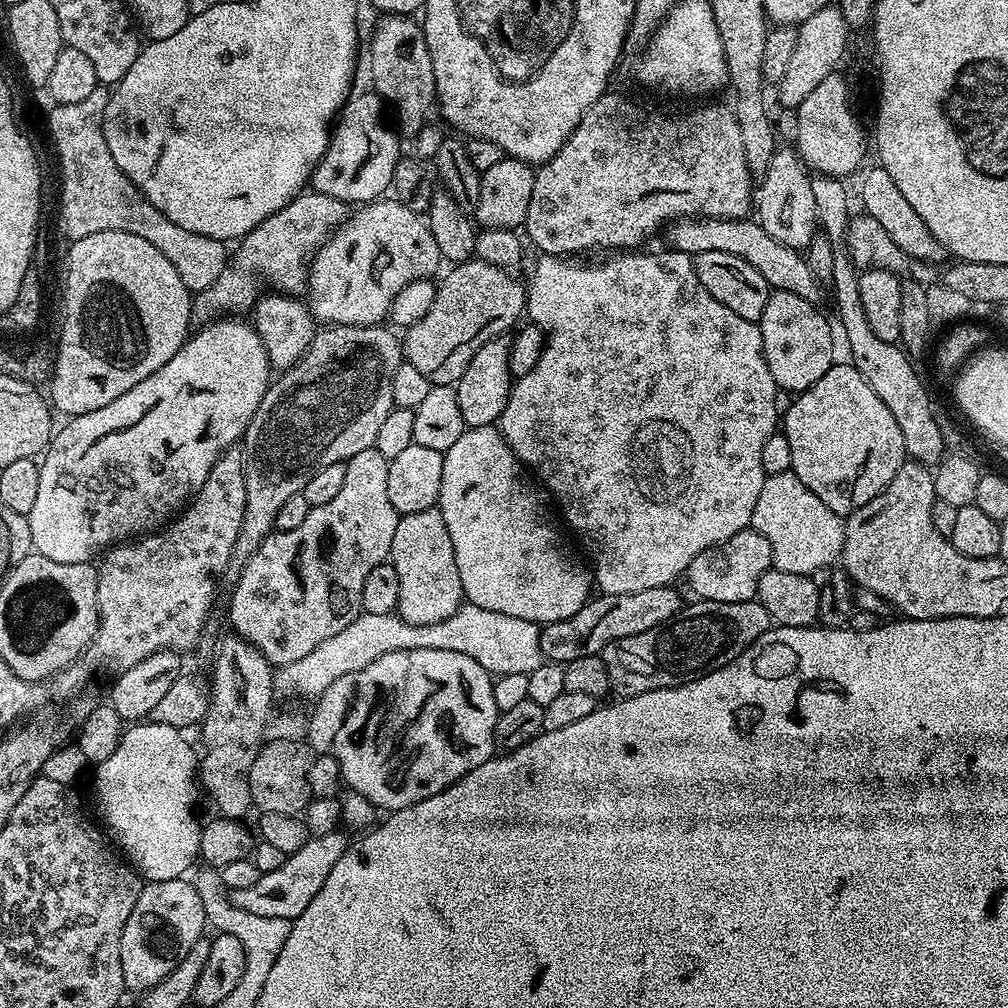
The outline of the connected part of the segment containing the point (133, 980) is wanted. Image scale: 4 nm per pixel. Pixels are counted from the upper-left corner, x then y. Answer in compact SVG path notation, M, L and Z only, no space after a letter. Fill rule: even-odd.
M187 879L153 880L145 883L138 894L138 902L134 902L134 910L130 910L130 918L126 918L126 926L122 930L122 978L125 989L132 988L137 994L143 994L154 987L170 970L190 954L190 946L194 946L205 935L206 921L202 898L198 898L195 883Z

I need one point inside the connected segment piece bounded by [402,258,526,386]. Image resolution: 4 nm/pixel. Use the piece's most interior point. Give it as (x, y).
(476, 302)

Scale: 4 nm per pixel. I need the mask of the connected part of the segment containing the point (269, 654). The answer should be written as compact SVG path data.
M375 446L362 450L362 454L354 454L354 458L346 462L346 482L342 482L337 496L322 506L314 506L294 530L273 531L239 569L240 578L228 600L231 631L254 645L269 664L283 666L306 658L310 650L346 630L346 626L360 616L362 586L370 570L391 557L394 530L398 530L401 517L401 513L394 510L394 502L390 502L390 490L386 490L388 461Z

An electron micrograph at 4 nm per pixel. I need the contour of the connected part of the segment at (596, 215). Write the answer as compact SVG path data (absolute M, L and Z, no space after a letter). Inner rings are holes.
M605 94L598 98L598 102L594 102L594 106L590 106L590 110L586 110L586 114L577 122L576 128L570 134L570 138L566 138L566 142L562 146L562 150L558 150L558 154L551 156L545 164L539 165L534 172L534 190L530 194L530 210L526 210L526 218L524 219L523 231L528 231L528 236L541 249L539 250L546 256L559 256L561 258L571 257L571 252L586 252L590 248L612 248L608 250L632 250L643 242L647 236L652 236L656 232L656 228L663 229L672 223L673 220L681 219L685 216L695 216L697 218L718 218L719 220L742 220L749 215L750 209L754 204L754 174L748 169L746 162L746 150L742 150L742 134L738 134L738 122L736 121L735 111L731 107L723 108L720 104L704 104L701 108L692 108L689 112L655 112L652 108L643 108L640 104L635 104L632 100L627 100L624 96L612 96L613 94Z

